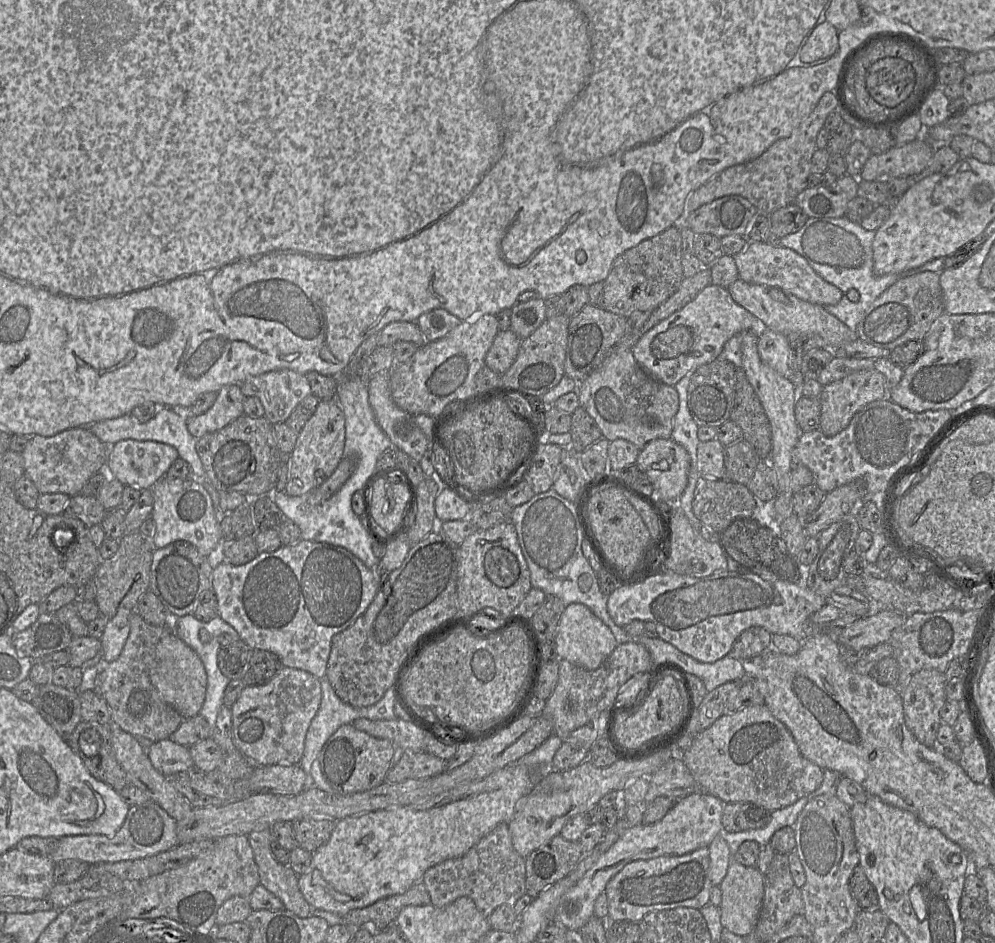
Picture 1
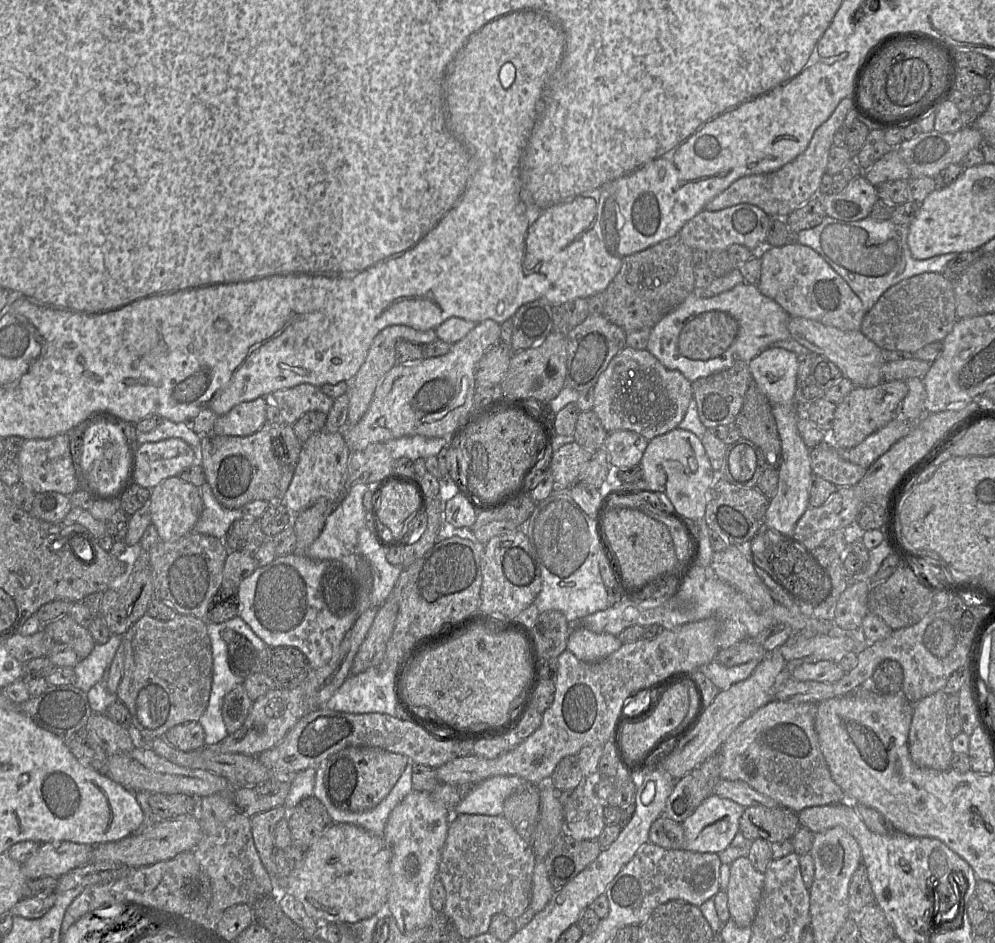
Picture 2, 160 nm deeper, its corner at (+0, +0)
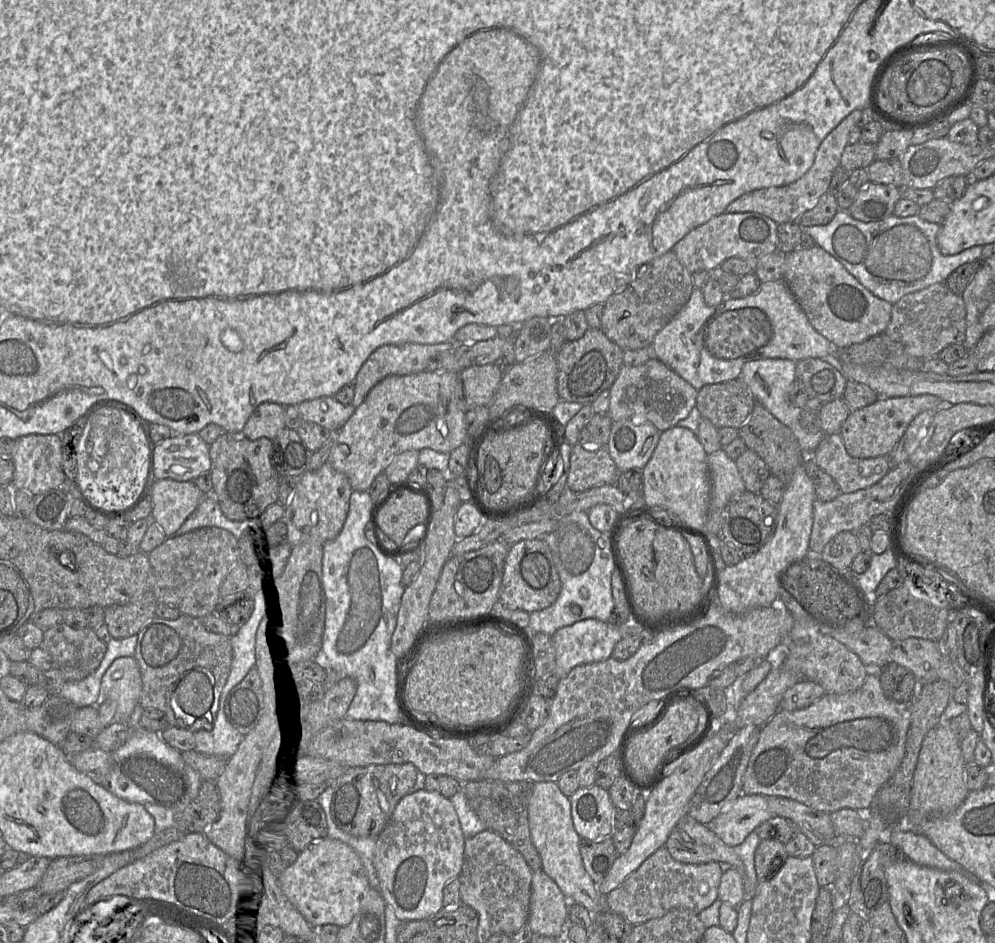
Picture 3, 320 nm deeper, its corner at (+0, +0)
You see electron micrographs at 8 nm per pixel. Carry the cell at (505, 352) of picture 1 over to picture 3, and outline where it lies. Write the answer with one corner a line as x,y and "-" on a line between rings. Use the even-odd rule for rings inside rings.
495,363
471,365
460,372
466,410
477,406
489,406
503,373

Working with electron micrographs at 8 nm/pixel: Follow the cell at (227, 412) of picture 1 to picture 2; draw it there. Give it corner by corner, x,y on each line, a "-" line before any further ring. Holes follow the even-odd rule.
258,397
234,406
228,413
218,416
213,433
218,435
249,436
266,425
269,397

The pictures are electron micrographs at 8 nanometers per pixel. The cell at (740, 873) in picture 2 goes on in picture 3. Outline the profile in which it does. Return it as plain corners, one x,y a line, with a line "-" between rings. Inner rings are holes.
688,815
674,827
664,846
676,861
690,864
701,864
712,861
718,863
727,862
732,866
732,869
736,869
741,874
743,882
746,878
744,863
735,852
734,847
725,844
706,825

